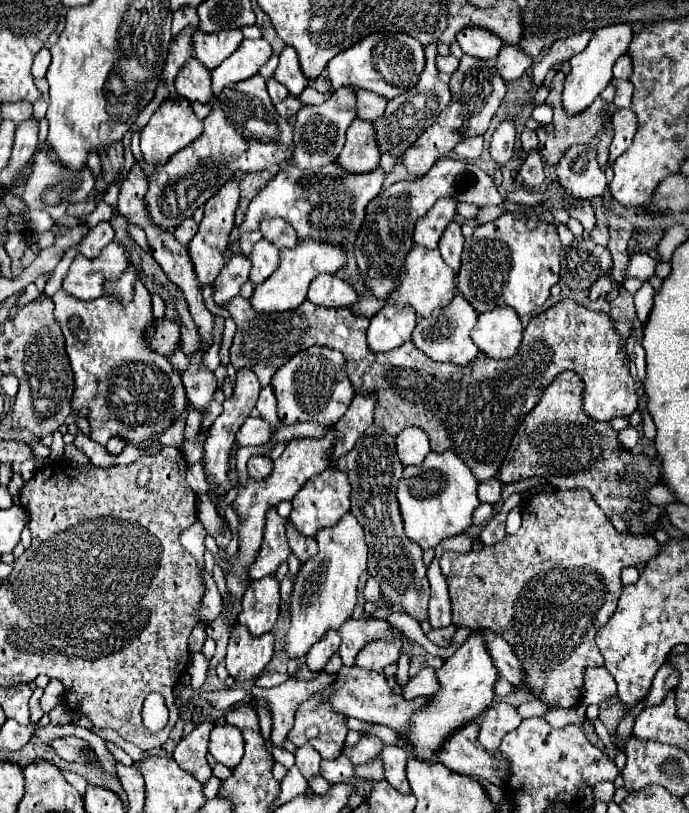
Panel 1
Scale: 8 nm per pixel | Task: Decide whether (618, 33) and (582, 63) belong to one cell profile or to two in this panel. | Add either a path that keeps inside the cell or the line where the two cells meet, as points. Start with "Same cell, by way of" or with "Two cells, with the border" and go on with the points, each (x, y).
Same cell, by way of (599, 46)

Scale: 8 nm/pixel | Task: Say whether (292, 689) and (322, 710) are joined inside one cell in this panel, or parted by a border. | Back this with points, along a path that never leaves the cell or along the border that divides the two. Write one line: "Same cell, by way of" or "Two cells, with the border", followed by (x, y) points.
Two cells, with the border (288, 735), (293, 727), (295, 712), (299, 704), (310, 698), (311, 694), (314, 694), (316, 691), (326, 688), (326, 685), (330, 683), (334, 683)

